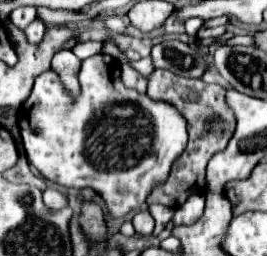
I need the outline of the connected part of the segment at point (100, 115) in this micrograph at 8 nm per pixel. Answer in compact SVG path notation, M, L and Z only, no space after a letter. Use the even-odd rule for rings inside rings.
M98 53L98 55L94 55L94 57L84 59L84 61L80 63L78 81L80 81L80 85L82 85L82 93L78 95L78 99L72 99L72 97L66 93L66 89L64 89L62 83L60 83L58 73L54 73L54 71L44 71L44 73L34 81L34 89L32 89L30 97L24 101L24 105L22 105L20 111L18 111L18 127L20 127L22 143L24 143L24 149L26 149L26 157L28 157L28 161L36 167L36 171L38 171L44 179L50 179L50 181L54 181L54 183L60 183L60 185L64 185L64 187L74 187L74 189L86 189L86 187L90 187L90 189L98 191L98 193L104 197L104 201L106 201L108 211L110 211L112 217L124 217L124 215L128 215L130 211L140 209L140 207L146 203L146 197L150 195L150 191L152 191L156 185L160 185L160 183L166 181L174 159L184 151L184 145L186 145L186 141L188 141L186 119L184 119L184 115L182 115L174 105L170 105L170 103L166 103L166 101L154 101L154 99L150 99L146 93L138 93L138 91L134 91L134 89L126 89L126 85L122 85L122 79L120 79L120 63L118 63L114 57L106 55L106 53ZM132 147L136 147L136 157L138 157L136 165L128 165L128 163L126 163L126 157L128 157L128 153L130 153ZM114 157L118 157L118 159L122 157L120 161L124 161L124 165L128 165L128 167L118 167L118 165L114 163L114 161L116 161Z

